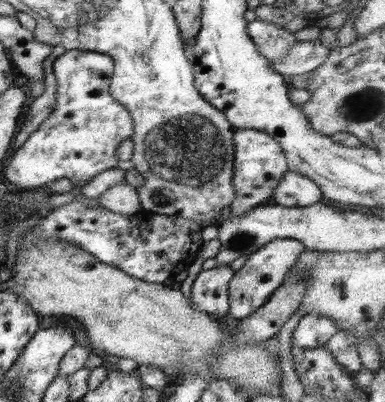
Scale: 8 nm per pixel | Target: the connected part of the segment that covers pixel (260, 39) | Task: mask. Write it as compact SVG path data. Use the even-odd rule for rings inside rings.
M256 19L247 24L249 37L257 44L257 49L269 61L289 54L289 50L297 44L295 33L281 26Z

